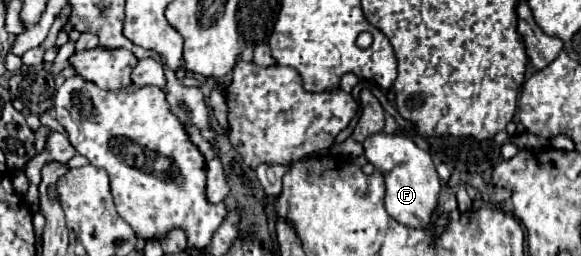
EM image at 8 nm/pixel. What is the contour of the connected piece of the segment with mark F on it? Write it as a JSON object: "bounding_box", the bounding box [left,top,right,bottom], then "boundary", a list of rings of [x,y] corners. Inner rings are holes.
{"bounding_box":[364,133,442,229],"boundary":[[[376,133],[364,141],[366,161],[370,161],[386,179],[386,211],[398,223],[416,229],[430,229],[434,211],[438,207],[438,197],[442,191],[440,177],[432,163],[428,151],[420,149],[410,137],[394,133]]]}

